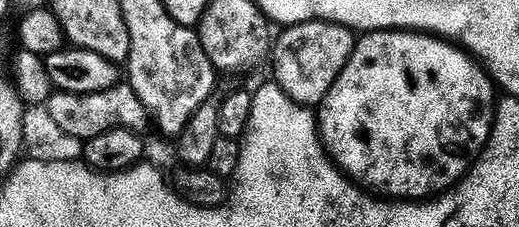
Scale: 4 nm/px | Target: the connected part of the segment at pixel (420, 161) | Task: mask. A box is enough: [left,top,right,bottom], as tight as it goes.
[319,31,495,201]

